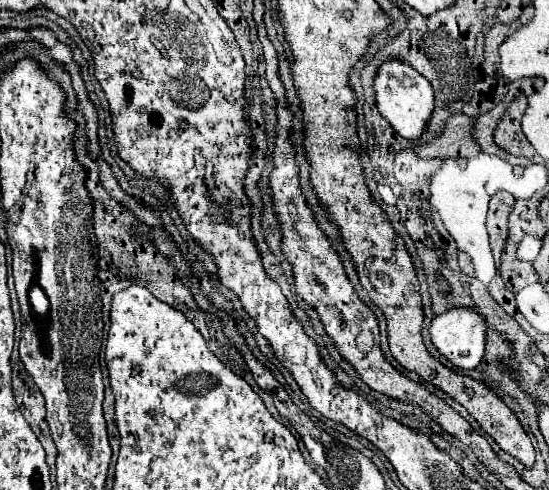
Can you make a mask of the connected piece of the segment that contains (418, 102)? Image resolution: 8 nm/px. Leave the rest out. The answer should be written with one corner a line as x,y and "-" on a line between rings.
389,60
383,62
377,70
375,76
375,100
377,100
377,110
379,114
403,136
409,140
417,140
421,138
425,124
433,112
433,88
431,84
407,62
403,60

